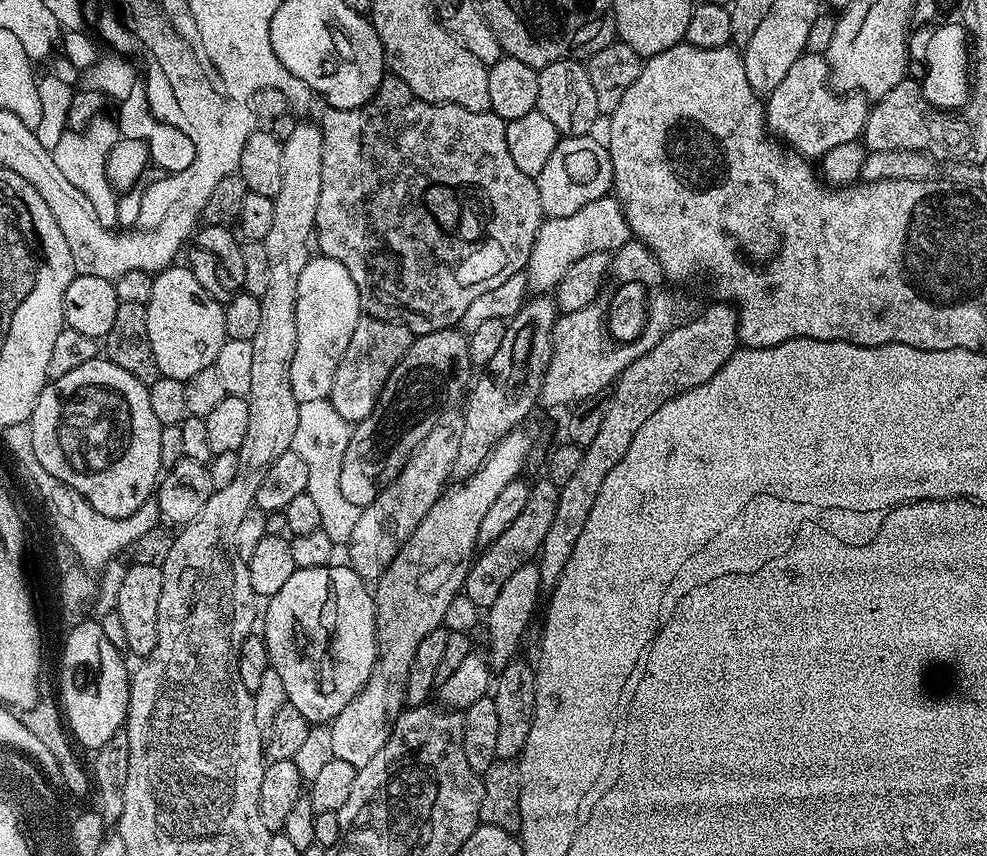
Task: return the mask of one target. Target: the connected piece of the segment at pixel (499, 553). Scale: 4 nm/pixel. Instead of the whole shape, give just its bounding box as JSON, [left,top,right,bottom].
[462,478,559,610]

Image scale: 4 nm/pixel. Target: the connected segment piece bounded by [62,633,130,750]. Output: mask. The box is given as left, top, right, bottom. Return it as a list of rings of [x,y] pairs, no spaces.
[[[103,633],[98,642],[88,694],[74,694],[70,700],[62,703],[62,716],[66,721],[67,731],[81,749],[100,749],[104,743],[114,738],[116,732],[125,727],[128,718],[130,668],[124,665],[124,660],[120,656],[123,656],[121,649],[115,648],[111,642],[106,642],[106,634]]]

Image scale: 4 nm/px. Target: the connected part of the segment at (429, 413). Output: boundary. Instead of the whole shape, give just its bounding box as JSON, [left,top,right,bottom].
[342,327,474,510]

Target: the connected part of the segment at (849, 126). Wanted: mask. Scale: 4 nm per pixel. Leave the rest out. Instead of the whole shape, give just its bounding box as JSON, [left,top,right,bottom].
[766,54,869,158]

